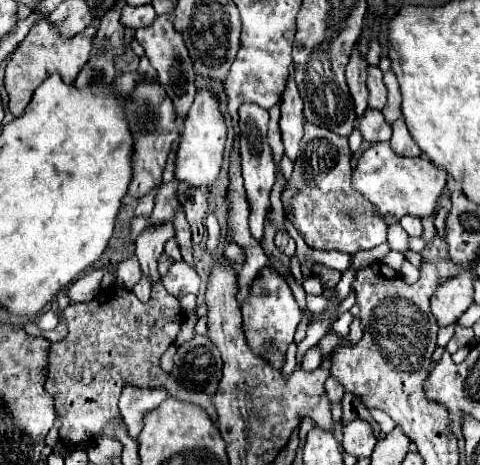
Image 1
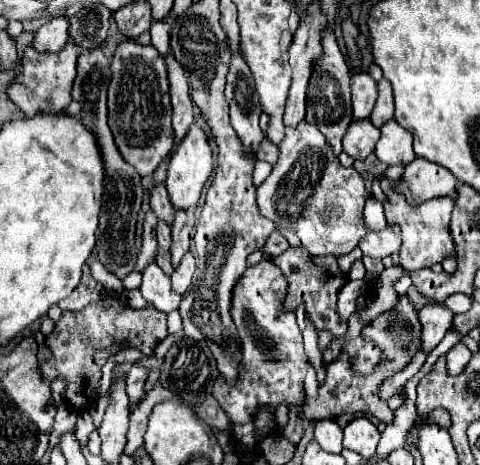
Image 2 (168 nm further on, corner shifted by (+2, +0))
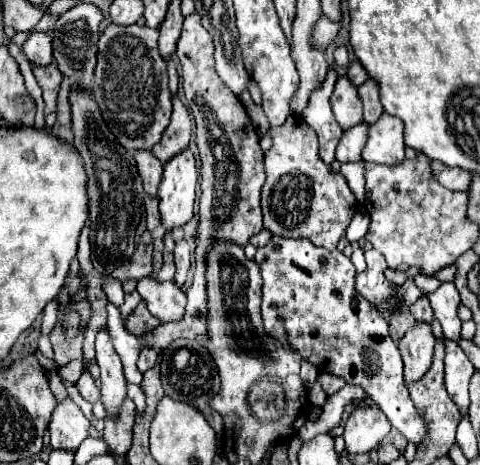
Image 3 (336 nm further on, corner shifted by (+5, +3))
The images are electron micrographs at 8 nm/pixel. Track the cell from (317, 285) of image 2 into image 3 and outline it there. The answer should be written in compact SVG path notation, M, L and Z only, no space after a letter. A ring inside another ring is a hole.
M273 236L273 240L259 248L255 254L255 262L259 264L261 278L263 278L263 302L261 302L261 318L267 334L273 340L281 342L285 348L293 348L301 354L303 360L309 360L321 372L335 374L343 378L347 384L361 386L367 396L381 408L387 416L391 426L395 426L407 440L421 444L427 436L427 426L423 418L417 414L407 384L403 380L403 362L395 340L391 338L389 324L381 312L375 310L363 296L359 296L355 288L355 266L353 262L339 250L325 250L313 246L309 240L295 240L295 238L281 238Z

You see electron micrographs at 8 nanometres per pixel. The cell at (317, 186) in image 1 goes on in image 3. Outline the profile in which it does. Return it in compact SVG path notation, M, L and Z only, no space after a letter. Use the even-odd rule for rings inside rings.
M291 114L281 126L271 128L273 146L265 152L265 170L267 180L263 184L261 194L261 210L263 210L263 228L269 230L273 236L283 238L307 238L311 244L327 250L335 250L337 242L345 236L345 230L357 212L357 198L347 186L347 180L341 174L331 174L327 164L319 158L317 136L311 126L305 124L303 116Z

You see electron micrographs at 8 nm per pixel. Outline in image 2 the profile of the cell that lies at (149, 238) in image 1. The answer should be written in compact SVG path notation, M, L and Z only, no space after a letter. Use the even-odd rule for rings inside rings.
M152 261L144 271L142 271L142 285L140 291L148 303L152 303L158 311L170 313L180 307L182 297L176 295L170 287L170 277L164 275L164 271Z

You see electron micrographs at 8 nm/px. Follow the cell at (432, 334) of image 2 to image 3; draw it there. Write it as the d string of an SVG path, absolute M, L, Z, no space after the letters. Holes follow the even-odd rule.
M419 322L413 330L409 330L399 340L399 350L405 364L405 380L415 382L425 376L425 372L431 368L433 358L433 344L435 336L431 334L431 326L425 322Z

